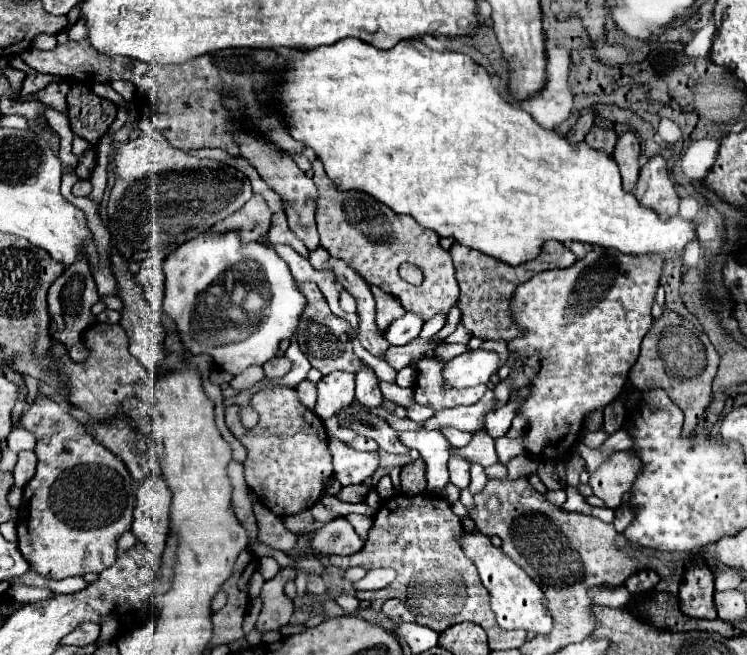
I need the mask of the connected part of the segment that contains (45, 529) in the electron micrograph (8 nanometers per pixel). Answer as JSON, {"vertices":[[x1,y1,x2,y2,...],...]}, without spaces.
{"vertices":[[37,394,31,408,23,412,21,426,37,438,35,454,37,466,33,478,23,488,23,502,19,506,17,518,17,534,19,534,19,550,29,564,55,580,67,576,83,576,87,572,103,572,113,566,117,558,117,540,123,532,131,530,133,522,133,508,135,508,135,492,133,480,119,456,111,450,103,448,87,428,75,420,69,410,51,400,45,394]]}

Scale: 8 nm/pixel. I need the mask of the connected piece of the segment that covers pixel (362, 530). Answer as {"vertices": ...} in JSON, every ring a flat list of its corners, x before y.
{"vertices":[[349,514,344,518,355,528,355,531,363,540,368,539,369,528,373,525,373,520,360,514]]}

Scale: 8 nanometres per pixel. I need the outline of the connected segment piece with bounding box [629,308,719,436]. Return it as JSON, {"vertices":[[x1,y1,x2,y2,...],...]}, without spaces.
{"vertices":[[665,308,663,314,653,320,651,330,643,338,641,354,629,372,629,380,641,392,663,388,685,414,683,436,691,436,697,428,699,418,711,404,711,382,715,378,717,366,719,354,709,342,707,334,697,330,693,322,687,322,677,312]]}

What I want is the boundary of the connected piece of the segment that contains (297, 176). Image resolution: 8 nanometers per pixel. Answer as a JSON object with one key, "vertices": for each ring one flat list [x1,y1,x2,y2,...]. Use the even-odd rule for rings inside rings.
{"vertices":[[239,128,235,130,235,136,239,136,239,146,241,146,241,156,245,160,249,160,255,170,259,172,261,180,275,192,279,194,281,202,283,202,283,208,285,208,285,214,287,214,287,222,289,222,289,228,297,234,299,240,305,242,305,246,309,250,315,250,319,248,319,234,317,234,317,228,315,228,315,208,317,208,317,198,319,198,319,190,315,188,313,180,301,172,293,158,287,156,285,152,279,152,277,148,267,148,267,144,263,144,263,140,259,140,257,136,251,136,251,134,245,134,241,132]]}

